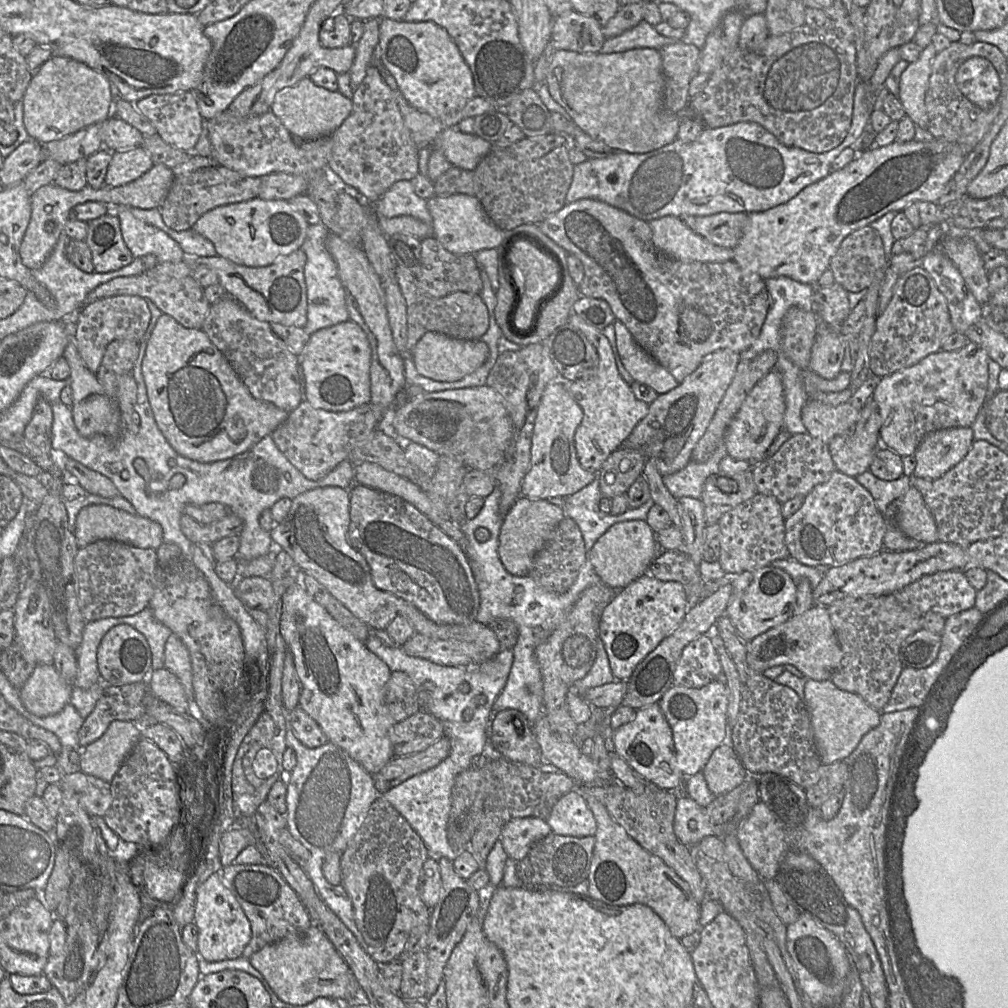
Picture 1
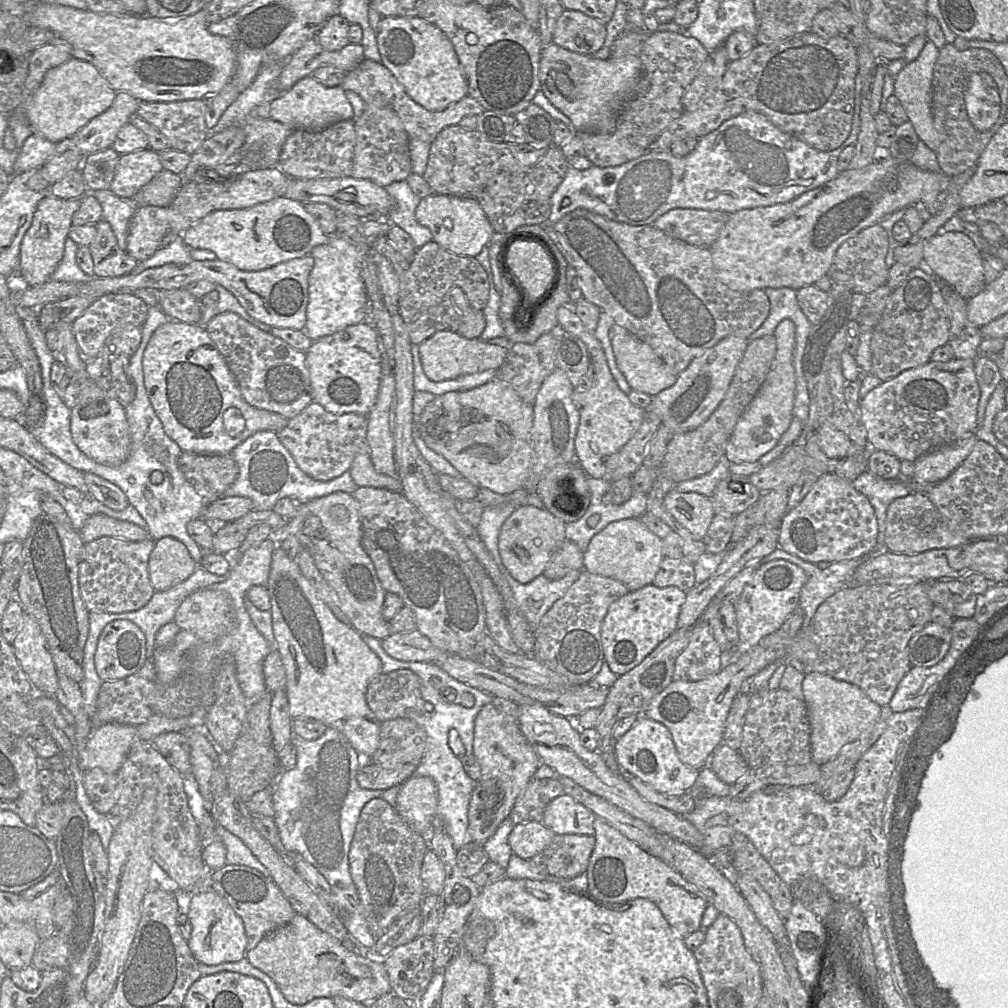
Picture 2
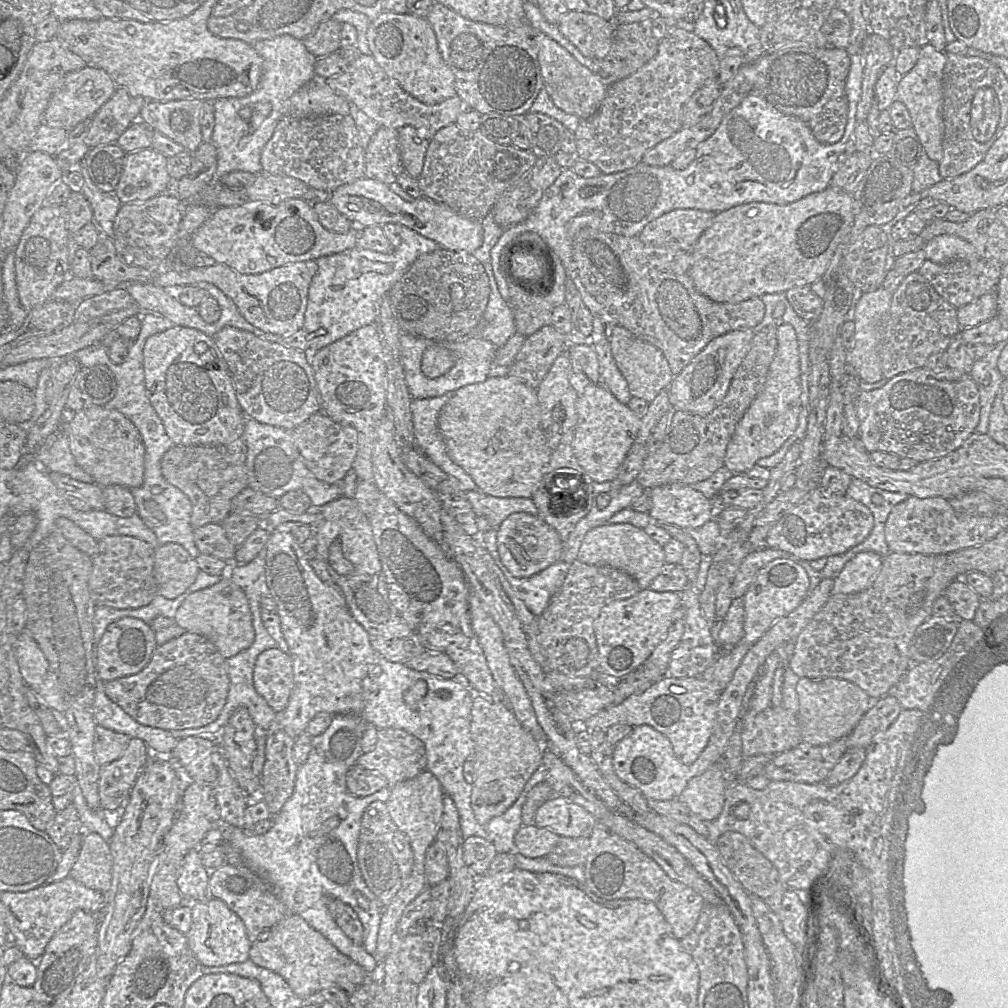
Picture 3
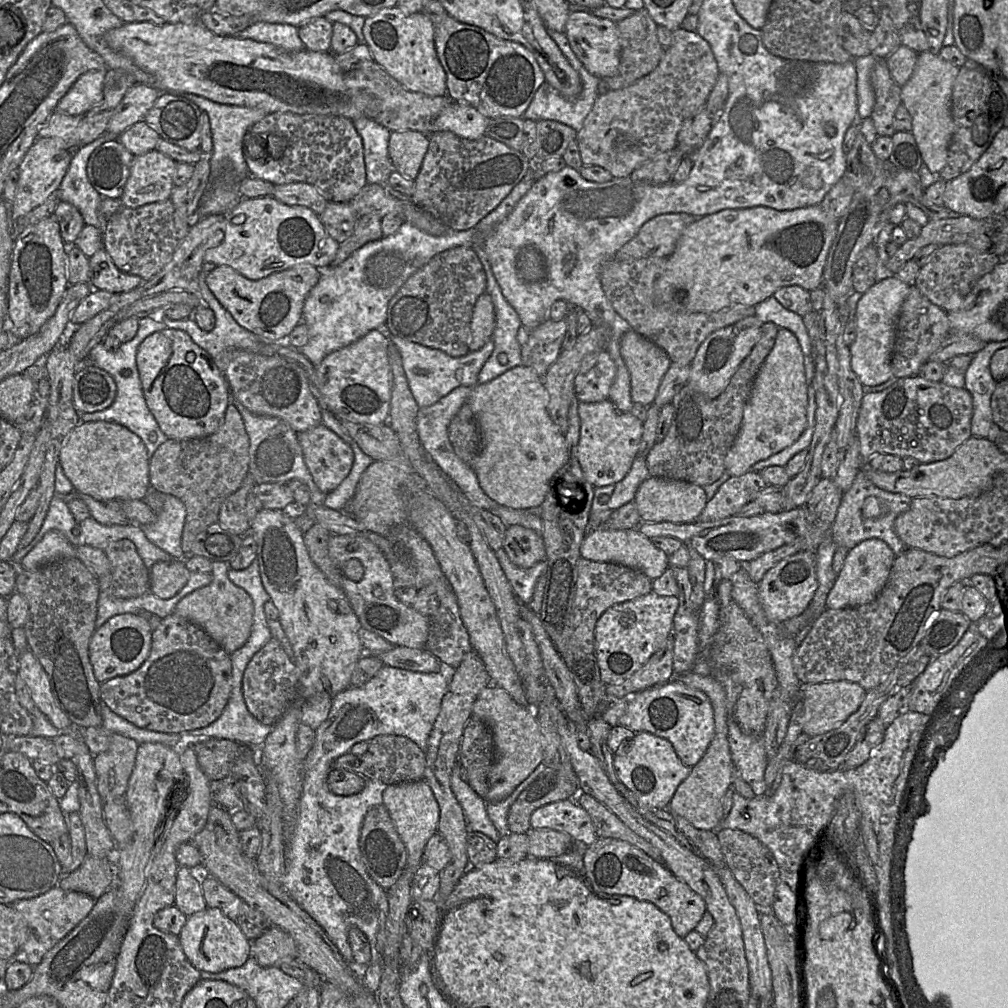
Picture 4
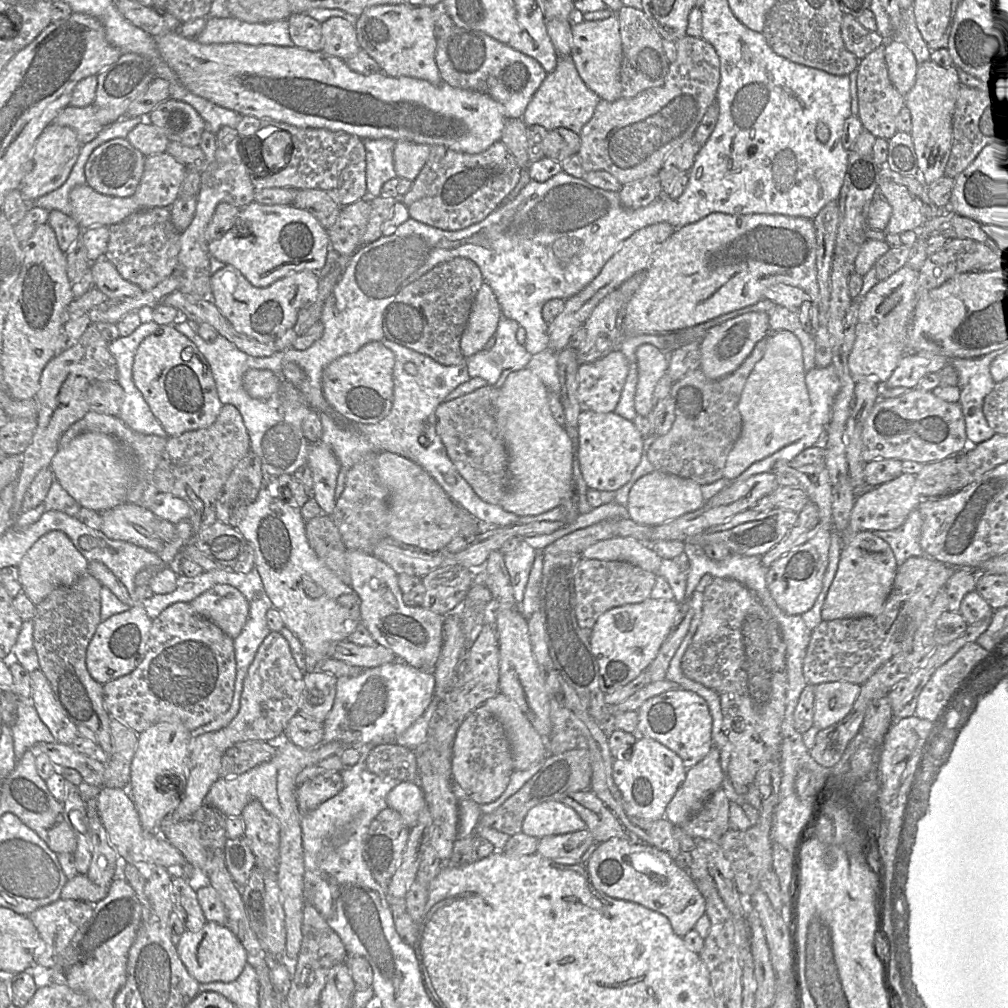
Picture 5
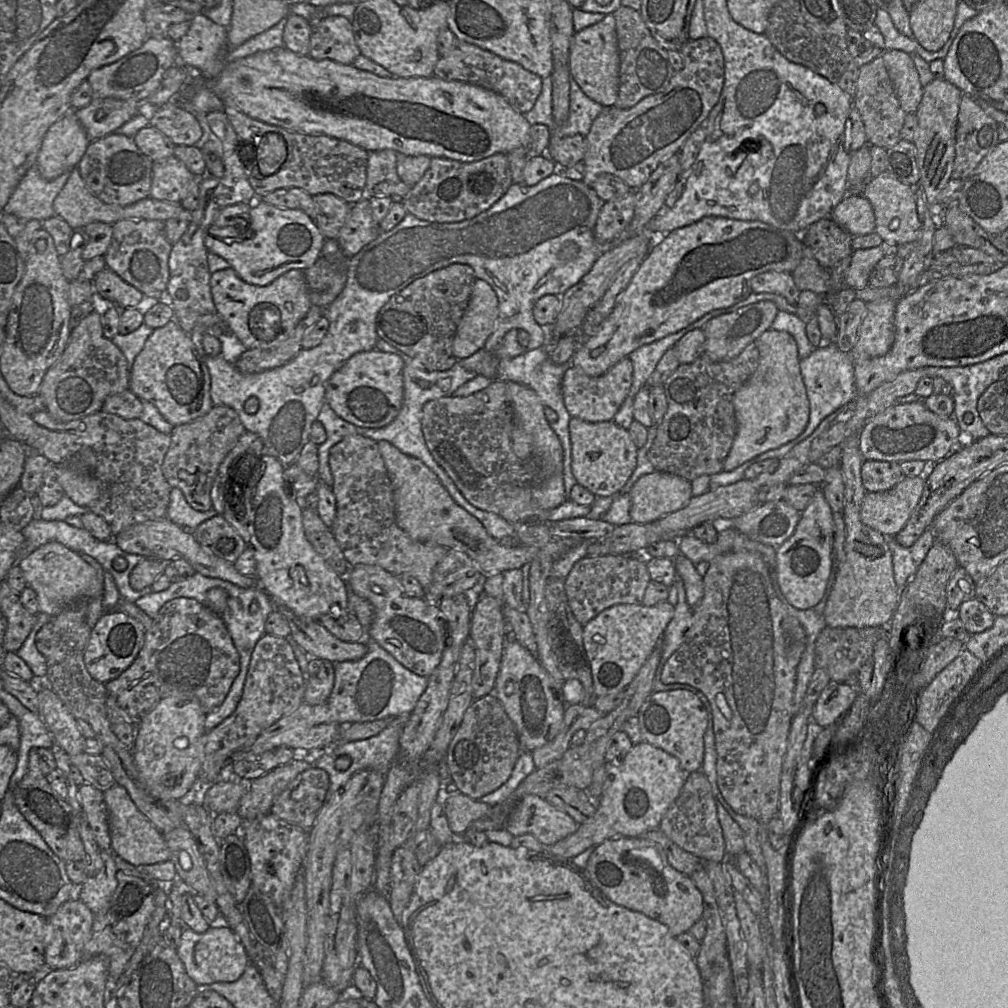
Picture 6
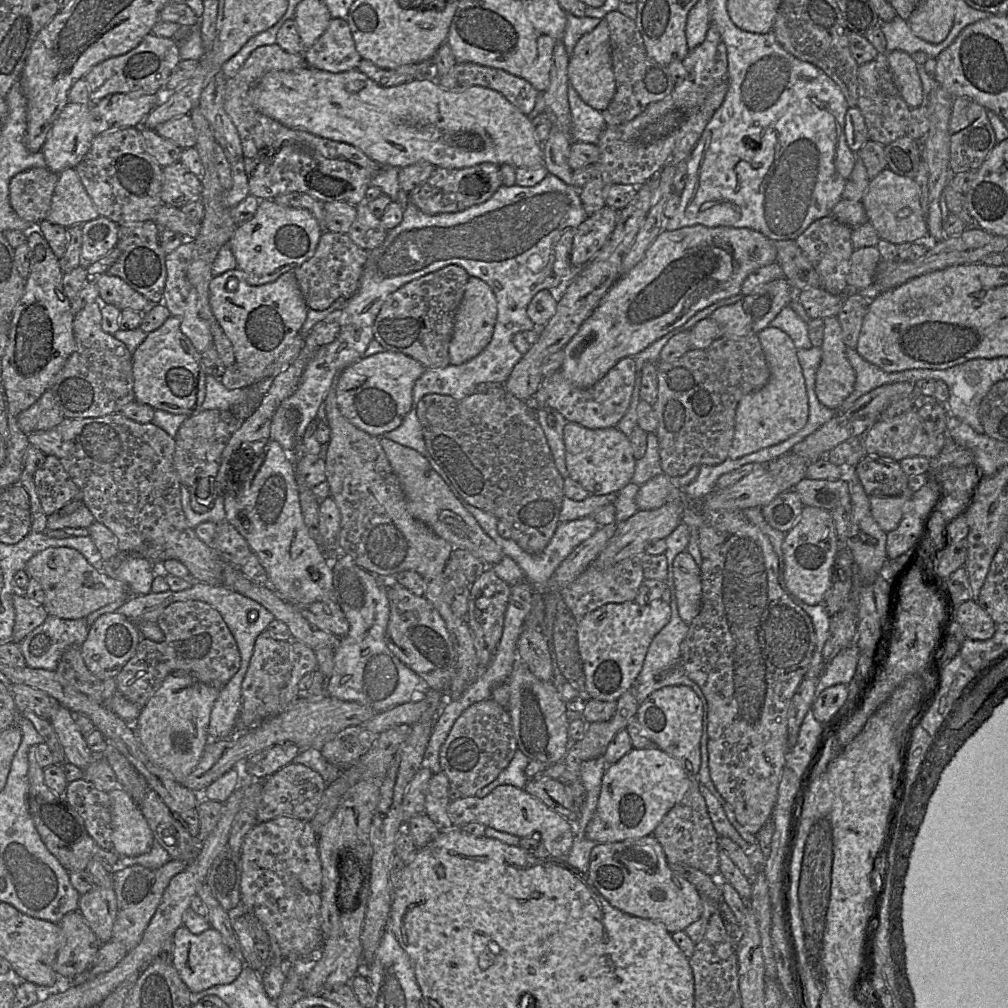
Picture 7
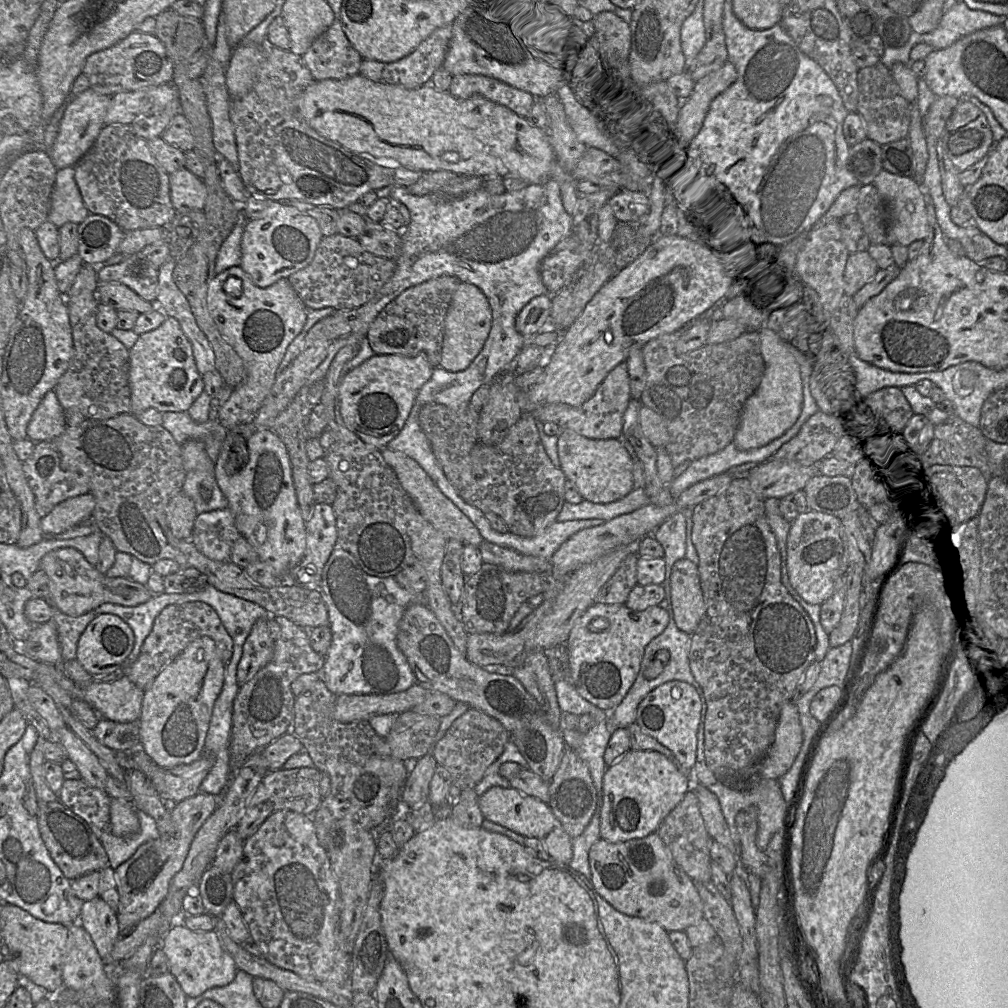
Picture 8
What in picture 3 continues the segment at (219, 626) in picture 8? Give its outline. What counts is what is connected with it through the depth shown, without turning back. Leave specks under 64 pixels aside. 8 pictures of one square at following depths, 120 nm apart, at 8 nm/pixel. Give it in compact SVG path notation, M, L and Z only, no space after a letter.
M184 632L163 645L157 646L149 662L136 674L104 683L110 701L119 706L136 722L166 731L199 728L213 722L226 702L229 677L225 659L207 638L196 633Z

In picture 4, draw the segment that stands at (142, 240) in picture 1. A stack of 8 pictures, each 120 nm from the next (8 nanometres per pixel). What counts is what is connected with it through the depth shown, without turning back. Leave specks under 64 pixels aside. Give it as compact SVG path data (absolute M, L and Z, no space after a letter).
M104 133L94 141L82 145L73 151L67 172L62 179L56 193L54 194L59 201L65 201L75 206L82 215L85 224L92 225L102 229L102 246L103 246L103 227L106 218L99 213L99 203L102 196L95 190L87 177L86 166L91 153L100 145L107 141L118 139L118 137Z

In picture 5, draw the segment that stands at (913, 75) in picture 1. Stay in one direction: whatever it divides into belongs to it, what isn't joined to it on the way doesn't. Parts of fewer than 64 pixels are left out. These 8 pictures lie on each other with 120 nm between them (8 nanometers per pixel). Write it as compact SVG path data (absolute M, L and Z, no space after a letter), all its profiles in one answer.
M928 60L918 65L915 84L904 96L905 107L911 114L910 135L919 175L926 186L945 175L952 146L952 118L960 86L956 67L942 68Z

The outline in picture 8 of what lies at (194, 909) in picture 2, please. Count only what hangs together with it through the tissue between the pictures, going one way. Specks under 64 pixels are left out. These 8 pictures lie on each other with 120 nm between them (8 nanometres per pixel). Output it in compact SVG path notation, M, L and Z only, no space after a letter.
M180 919L164 935L160 948L168 958L169 972L188 997L195 998L209 989L230 984L238 971L234 959L224 950L214 930L193 932Z

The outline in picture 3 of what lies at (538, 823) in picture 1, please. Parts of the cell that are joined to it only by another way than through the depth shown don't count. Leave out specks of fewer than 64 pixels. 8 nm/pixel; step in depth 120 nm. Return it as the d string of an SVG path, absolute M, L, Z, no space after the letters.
M535 824L522 825L514 837L516 852L529 857L546 856L556 845L560 836L549 828Z

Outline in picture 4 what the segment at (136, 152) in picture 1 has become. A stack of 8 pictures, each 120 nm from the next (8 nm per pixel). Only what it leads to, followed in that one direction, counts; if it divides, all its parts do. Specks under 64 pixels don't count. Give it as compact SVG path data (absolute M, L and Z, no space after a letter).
M157 149L134 156L119 198L122 206L136 208L170 199L176 162Z

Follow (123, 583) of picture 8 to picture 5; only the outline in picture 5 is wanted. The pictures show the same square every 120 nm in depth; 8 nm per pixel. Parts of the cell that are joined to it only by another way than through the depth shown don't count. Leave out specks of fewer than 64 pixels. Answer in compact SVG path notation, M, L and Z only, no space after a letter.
M52 530L41 536L25 553L17 565L21 590L36 606L54 588L70 586L86 571L88 561L75 548L69 537L62 531Z

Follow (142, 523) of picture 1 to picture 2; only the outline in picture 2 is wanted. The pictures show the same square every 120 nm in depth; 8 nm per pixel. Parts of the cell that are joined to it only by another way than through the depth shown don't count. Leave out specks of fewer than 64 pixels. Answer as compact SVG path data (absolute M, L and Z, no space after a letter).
M104 514L89 517L79 531L84 543L103 536L129 541L143 541L150 538L148 530L127 521L117 520Z

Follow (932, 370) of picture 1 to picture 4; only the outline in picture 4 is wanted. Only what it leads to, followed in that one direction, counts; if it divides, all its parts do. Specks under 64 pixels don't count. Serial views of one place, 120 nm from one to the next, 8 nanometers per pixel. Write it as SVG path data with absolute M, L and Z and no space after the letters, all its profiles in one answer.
M920 375L899 378L881 392L864 393L856 422L856 435L863 461L877 453L913 457L920 463L931 463L950 457L971 435L972 396L968 390L955 388L942 381L930 381Z

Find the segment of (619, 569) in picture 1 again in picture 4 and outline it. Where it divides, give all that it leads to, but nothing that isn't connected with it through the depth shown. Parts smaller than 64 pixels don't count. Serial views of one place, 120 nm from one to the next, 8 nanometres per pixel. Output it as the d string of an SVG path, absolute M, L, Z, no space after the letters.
M637 528L634 529L595 529L589 531L580 546L582 558L621 564L641 571L652 581L660 577L669 567L668 556L656 548L651 539L644 536Z

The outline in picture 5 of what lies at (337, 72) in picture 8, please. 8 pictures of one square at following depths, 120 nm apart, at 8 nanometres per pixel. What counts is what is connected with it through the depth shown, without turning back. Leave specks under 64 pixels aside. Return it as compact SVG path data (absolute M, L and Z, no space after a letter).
M331 17L321 23L322 51L330 56L347 60L355 56L360 46L355 27L346 19Z

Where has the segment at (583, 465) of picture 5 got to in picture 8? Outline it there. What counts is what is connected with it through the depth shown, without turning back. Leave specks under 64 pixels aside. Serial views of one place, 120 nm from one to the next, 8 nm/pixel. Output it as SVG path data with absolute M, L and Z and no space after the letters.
M561 429L557 452L560 469L572 481L583 499L593 503L610 503L633 490L633 461L619 439L590 439L571 429Z

